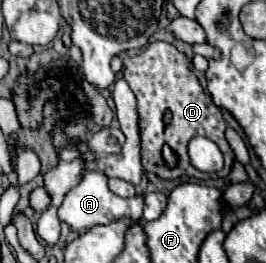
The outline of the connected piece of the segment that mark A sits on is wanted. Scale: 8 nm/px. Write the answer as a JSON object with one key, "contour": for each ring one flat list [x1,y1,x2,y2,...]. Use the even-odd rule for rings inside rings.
{"contour":[[87,171,83,175,83,181,79,185,75,185,63,199,63,205,59,207,59,219,69,223,73,229,79,229,79,231,85,231,93,225,105,225,105,223,111,223,113,219,119,219,119,217,133,217,133,219,139,219,141,213,143,213,143,205,145,205,145,193,141,195,135,195,131,199,121,199,117,197,115,193,109,191,107,187,107,177,101,175,101,173,91,173]]}

